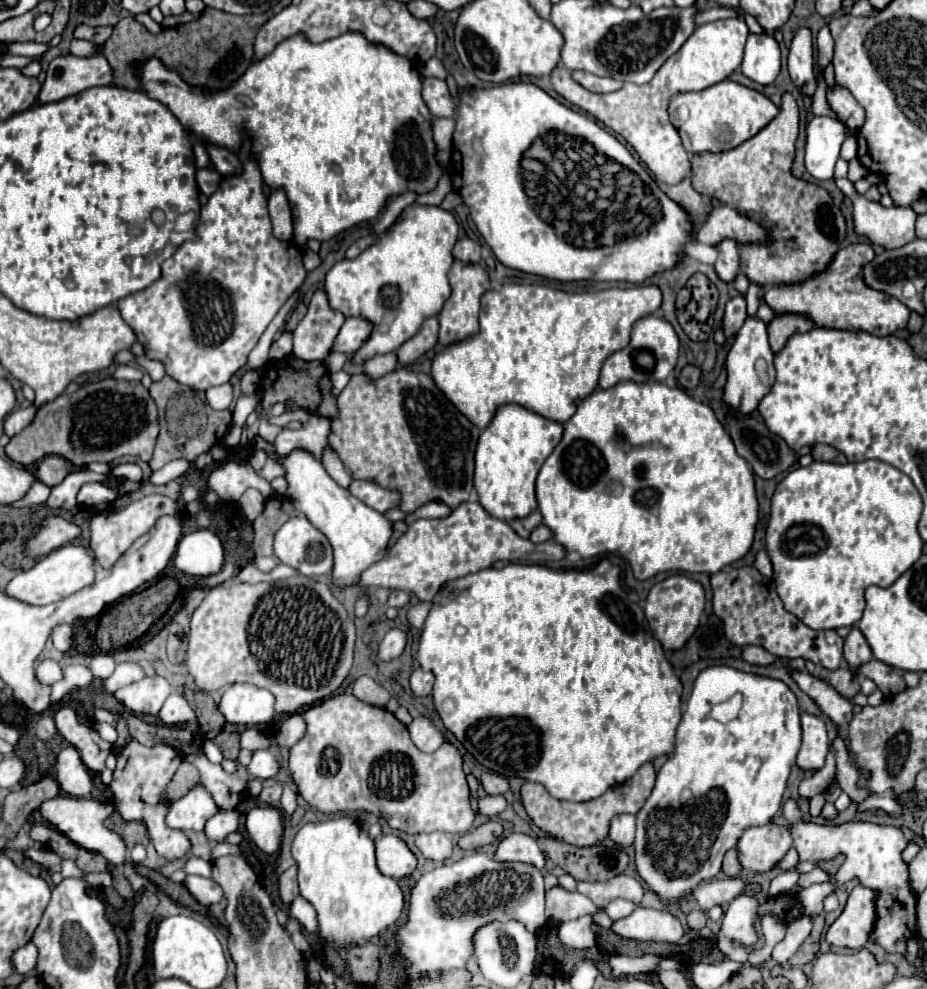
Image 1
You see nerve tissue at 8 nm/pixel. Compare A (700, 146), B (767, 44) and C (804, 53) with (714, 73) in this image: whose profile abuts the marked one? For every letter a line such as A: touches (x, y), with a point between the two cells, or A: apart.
A: touches (670, 118)
B: touches (743, 50)
C: apart

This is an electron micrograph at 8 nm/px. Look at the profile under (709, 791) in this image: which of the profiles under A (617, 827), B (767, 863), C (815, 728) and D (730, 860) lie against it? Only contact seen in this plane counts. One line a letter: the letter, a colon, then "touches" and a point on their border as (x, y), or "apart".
A: touches (635, 830)
B: touches (748, 828)
C: touches (801, 737)
D: touches (724, 857)

